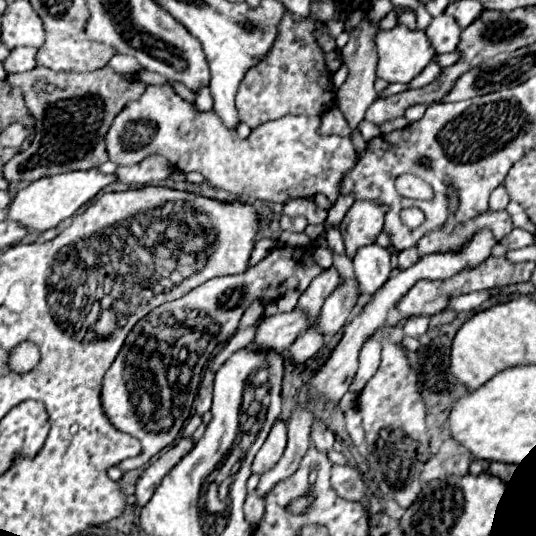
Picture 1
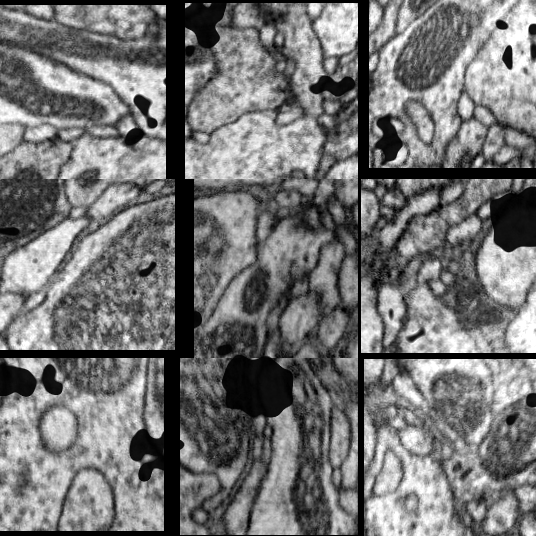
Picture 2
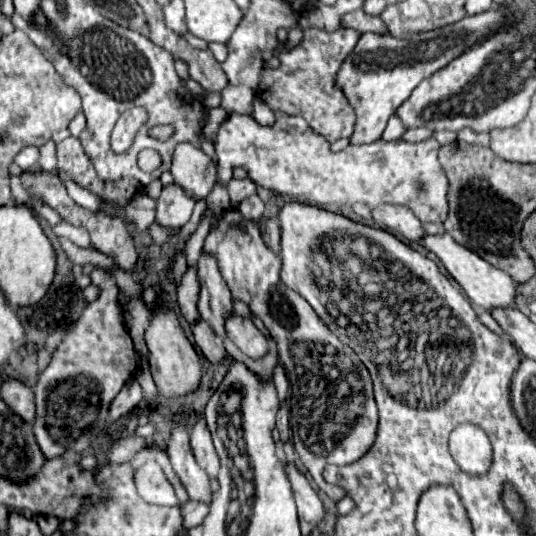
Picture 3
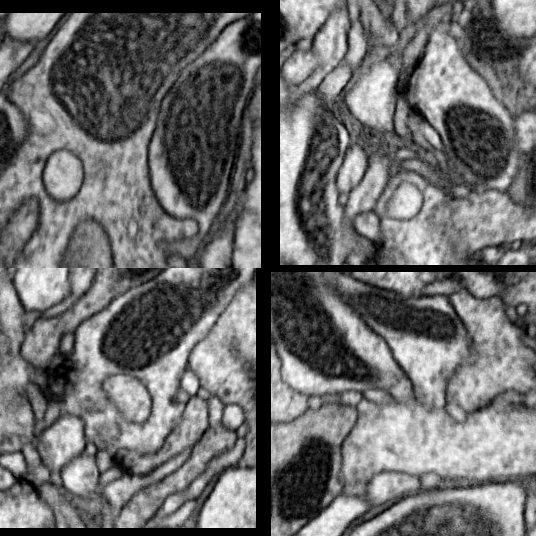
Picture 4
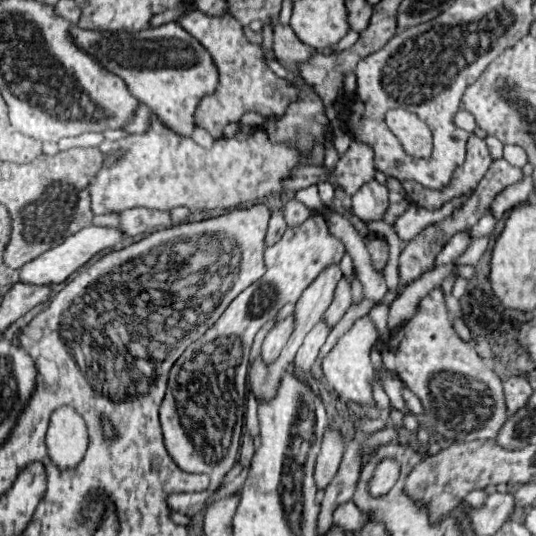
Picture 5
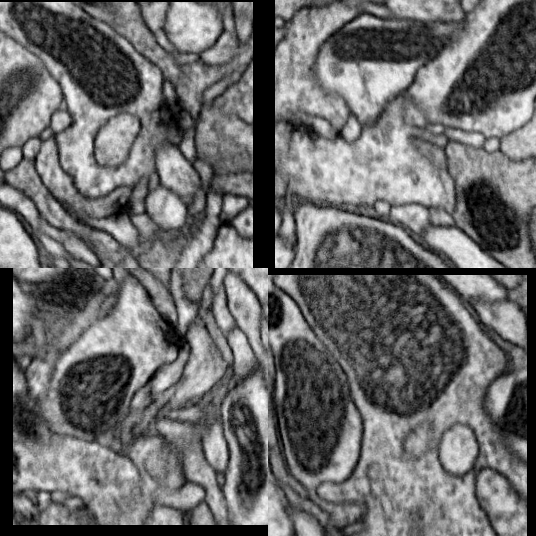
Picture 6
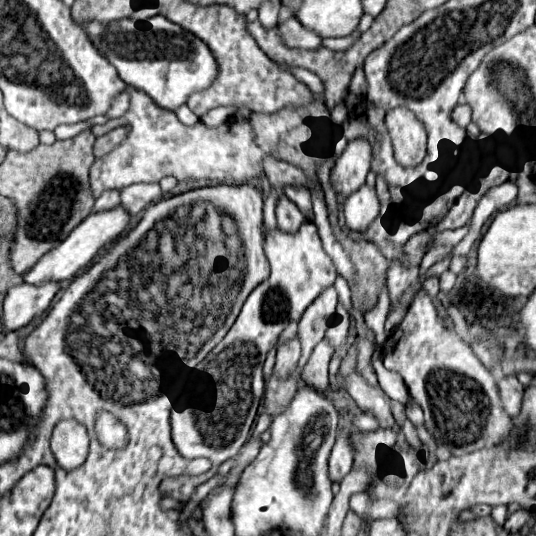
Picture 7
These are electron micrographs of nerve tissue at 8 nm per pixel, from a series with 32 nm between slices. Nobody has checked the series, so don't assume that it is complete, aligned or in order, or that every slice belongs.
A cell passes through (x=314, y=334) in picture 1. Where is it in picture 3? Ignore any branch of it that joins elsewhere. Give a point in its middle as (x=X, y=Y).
(x=210, y=345)

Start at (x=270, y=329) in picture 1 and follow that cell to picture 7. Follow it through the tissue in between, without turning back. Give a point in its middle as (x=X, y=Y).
(x=287, y=358)

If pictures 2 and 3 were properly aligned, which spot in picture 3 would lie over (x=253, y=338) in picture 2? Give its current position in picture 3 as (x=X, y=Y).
(x=292, y=353)

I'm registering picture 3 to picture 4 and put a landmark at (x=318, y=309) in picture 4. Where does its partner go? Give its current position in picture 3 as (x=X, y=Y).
(x=498, y=49)

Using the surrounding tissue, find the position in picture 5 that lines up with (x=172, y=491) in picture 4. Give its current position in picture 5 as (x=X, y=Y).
(x=461, y=226)

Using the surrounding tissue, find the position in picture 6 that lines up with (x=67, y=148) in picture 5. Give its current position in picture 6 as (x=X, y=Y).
(x=475, y=144)

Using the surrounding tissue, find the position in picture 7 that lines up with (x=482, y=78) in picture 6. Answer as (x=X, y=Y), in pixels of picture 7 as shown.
(x=55, y=74)

